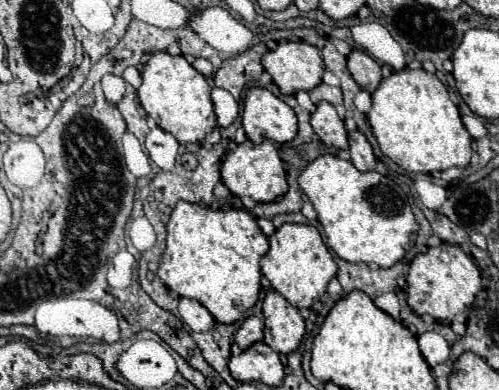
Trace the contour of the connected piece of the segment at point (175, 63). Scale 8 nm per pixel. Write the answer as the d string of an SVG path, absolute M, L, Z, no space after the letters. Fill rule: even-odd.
M167 52L151 54L143 66L143 84L137 90L143 110L157 122L159 128L171 132L181 144L203 142L207 134L217 126L217 118L211 102L211 86L205 76L199 74L183 56L171 56Z

